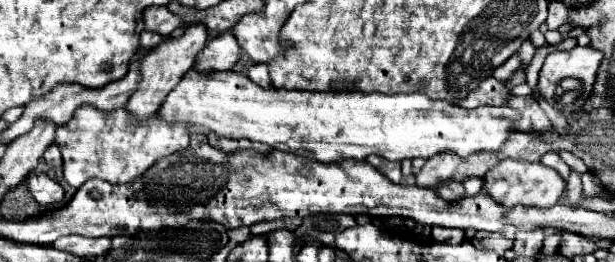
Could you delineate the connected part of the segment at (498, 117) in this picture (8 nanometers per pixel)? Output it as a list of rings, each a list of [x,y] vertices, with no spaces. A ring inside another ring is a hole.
[[[191,69],[179,81],[179,85],[167,95],[163,101],[159,115],[165,121],[185,121],[207,127],[209,131],[227,137],[227,139],[249,139],[267,143],[273,149],[295,153],[311,161],[321,163],[339,163],[345,159],[365,161],[367,155],[379,155],[387,161],[401,161],[401,159],[415,159],[415,157],[433,157],[441,151],[453,151],[459,157],[467,157],[477,151],[497,151],[505,141],[507,133],[513,131],[513,123],[517,113],[509,107],[475,107],[463,109],[459,105],[451,105],[447,101],[433,101],[425,97],[425,93],[339,93],[339,91],[287,91],[287,89],[263,89],[253,83],[247,75],[237,71],[201,75],[199,71]]]

